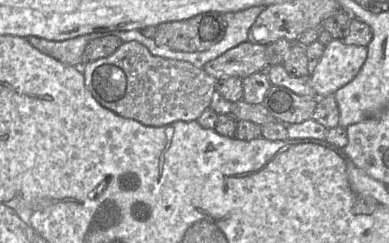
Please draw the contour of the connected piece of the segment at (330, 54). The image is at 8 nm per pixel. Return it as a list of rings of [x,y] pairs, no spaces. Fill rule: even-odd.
[[[333,39],[310,75],[316,98],[333,95],[349,83],[360,71],[367,58],[367,47],[345,44]]]

